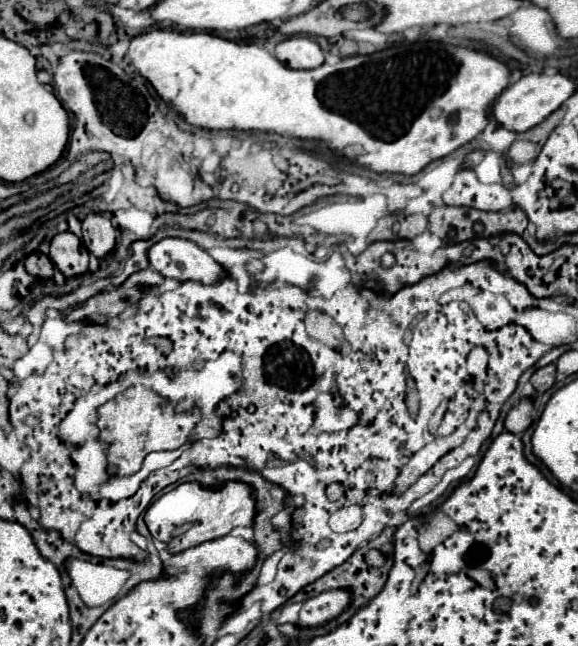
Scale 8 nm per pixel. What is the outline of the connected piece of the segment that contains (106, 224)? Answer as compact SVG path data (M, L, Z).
M89 213L83 221L83 243L97 259L115 251L115 229L105 215Z

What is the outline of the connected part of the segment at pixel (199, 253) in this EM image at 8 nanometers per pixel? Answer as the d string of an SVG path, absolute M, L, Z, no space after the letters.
M167 237L149 249L151 267L163 277L183 281L197 281L203 285L217 285L229 271L217 263L205 249L185 239Z

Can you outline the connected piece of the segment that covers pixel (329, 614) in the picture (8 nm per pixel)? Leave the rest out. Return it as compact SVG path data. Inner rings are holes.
M331 589L307 599L299 611L299 627L321 627L337 619L351 605L349 589Z

